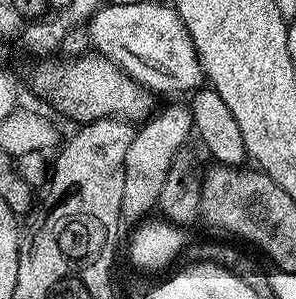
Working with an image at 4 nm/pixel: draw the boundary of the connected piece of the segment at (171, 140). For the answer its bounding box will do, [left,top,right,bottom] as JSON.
[120,104,194,223]

